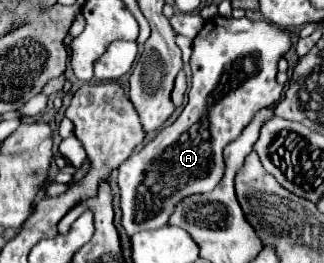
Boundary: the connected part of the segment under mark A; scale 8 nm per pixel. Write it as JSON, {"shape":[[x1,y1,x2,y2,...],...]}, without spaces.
{"shape":[[213,17,209,19,199,35,193,39,193,55,191,55,191,89,189,99,177,121,169,127,163,127,155,139,151,139,141,151,133,153,119,167,119,195,121,195,121,225,127,235,135,235,137,231,161,229,167,225,167,217,171,209,179,203,179,199,211,191,219,179,223,177,223,147,235,141,241,131,253,121,259,109,273,107,283,97,283,85,277,83,277,61,291,47,289,33,279,29,277,25,265,23,261,19,253,21,249,17,233,19,233,17]]}

